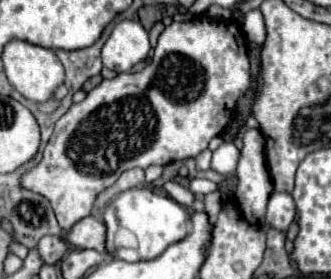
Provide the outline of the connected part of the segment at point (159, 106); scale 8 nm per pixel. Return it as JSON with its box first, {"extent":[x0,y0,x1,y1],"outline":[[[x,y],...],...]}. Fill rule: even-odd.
{"extent":[21,18,251,232],"outline":[[[197,18],[193,22],[173,22],[159,36],[153,62],[137,74],[119,74],[113,80],[103,80],[83,102],[73,104],[57,120],[43,152],[43,160],[23,176],[21,184],[45,196],[55,210],[59,226],[69,232],[79,220],[91,214],[97,196],[111,188],[123,172],[195,158],[207,148],[213,136],[223,132],[235,110],[237,98],[249,88],[251,72],[245,44],[245,34],[233,21]],[[67,150],[77,150],[77,164],[69,158]]]}

